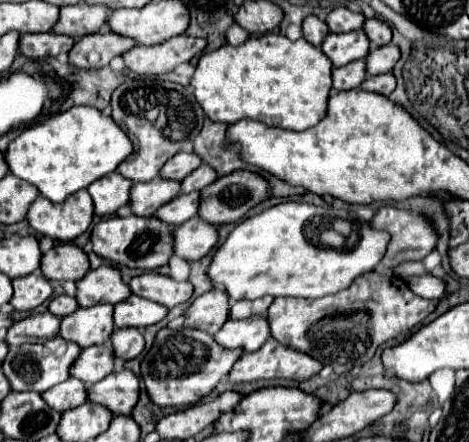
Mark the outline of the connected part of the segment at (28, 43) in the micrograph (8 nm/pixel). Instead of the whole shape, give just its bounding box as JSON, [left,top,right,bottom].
[19,33,73,59]

